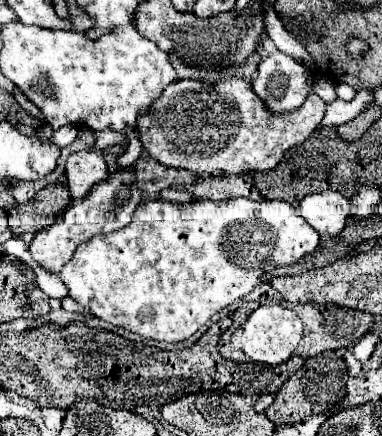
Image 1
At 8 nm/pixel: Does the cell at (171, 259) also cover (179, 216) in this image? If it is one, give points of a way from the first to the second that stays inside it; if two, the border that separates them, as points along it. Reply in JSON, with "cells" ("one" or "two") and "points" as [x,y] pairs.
{"cells":"one","points":[[168,235]]}

